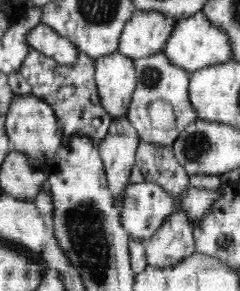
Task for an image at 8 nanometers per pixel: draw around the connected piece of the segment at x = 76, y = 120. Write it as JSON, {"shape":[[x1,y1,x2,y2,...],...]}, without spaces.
{"shape":[[30,50,23,60,20,73,31,84,31,93,38,98,44,99,54,109,54,113,58,117,58,123,62,127,62,145,64,143,68,143,69,145,67,140,72,135,86,135,86,137,94,141,92,145,99,146,101,140,106,136,108,127,114,118,106,113,98,98,98,89,95,81,95,60,92,57,88,57,84,53,79,52,76,62,69,67,68,65,57,63,53,58,48,58,37,50]]}

